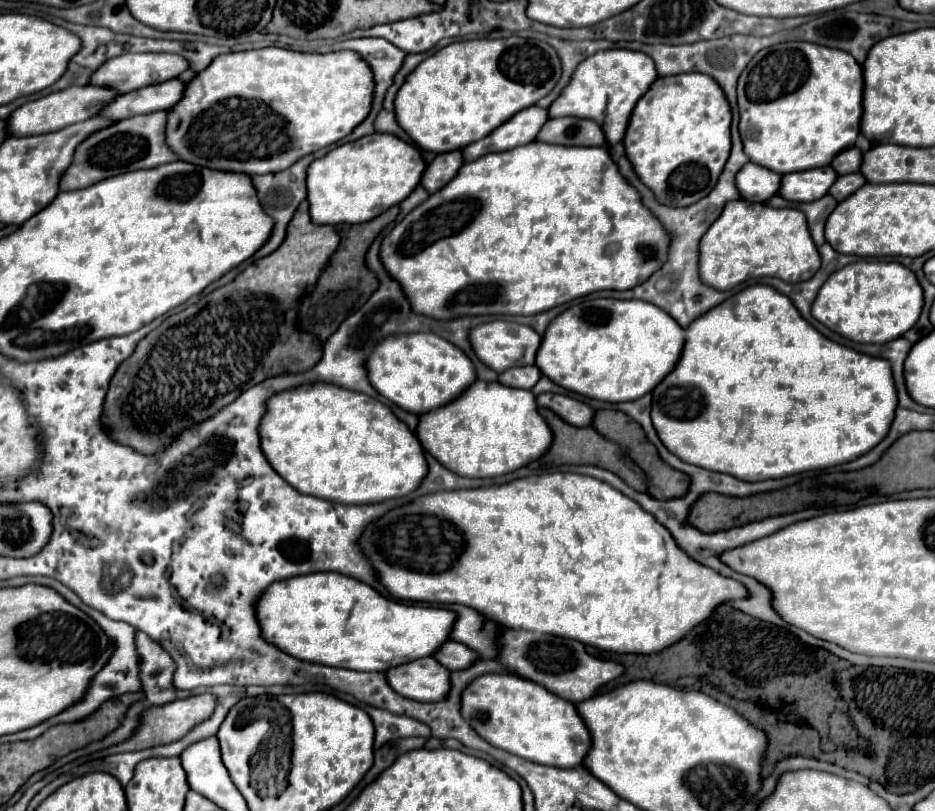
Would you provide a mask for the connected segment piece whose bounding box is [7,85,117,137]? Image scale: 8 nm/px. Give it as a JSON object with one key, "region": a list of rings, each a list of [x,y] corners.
{"region":[[[85,85],[85,87],[69,87],[57,93],[49,93],[45,97],[39,97],[35,101],[27,101],[25,105],[17,107],[9,119],[7,119],[7,135],[15,135],[15,137],[25,137],[25,135],[43,135],[43,133],[51,133],[51,131],[59,131],[67,125],[85,121],[93,115],[97,115],[97,109],[101,109],[101,105],[105,101],[109,101],[109,97],[115,97],[117,93],[109,91],[109,89],[97,89],[93,85]]]}

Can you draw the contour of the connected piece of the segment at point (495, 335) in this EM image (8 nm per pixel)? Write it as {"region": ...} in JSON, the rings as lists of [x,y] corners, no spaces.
{"region":[[[491,321],[491,323],[479,325],[471,331],[469,339],[471,339],[473,351],[477,353],[477,357],[497,373],[503,373],[519,365],[533,365],[537,357],[537,349],[541,345],[541,337],[531,327],[509,323],[509,321]]]}

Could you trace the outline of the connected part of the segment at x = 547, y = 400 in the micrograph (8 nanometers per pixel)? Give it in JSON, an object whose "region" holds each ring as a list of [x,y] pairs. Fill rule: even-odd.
{"region":[[[543,393],[537,397],[539,407],[549,407],[555,411],[563,421],[575,427],[589,427],[595,419],[595,409],[587,403],[567,397],[567,395],[555,395],[555,393]]]}

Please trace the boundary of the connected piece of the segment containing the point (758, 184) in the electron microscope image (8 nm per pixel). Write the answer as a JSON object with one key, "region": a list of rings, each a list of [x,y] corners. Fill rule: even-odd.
{"region":[[[747,163],[735,177],[741,199],[751,203],[763,203],[771,195],[775,195],[779,189],[779,181],[781,181],[779,173],[759,167],[755,163]]]}

